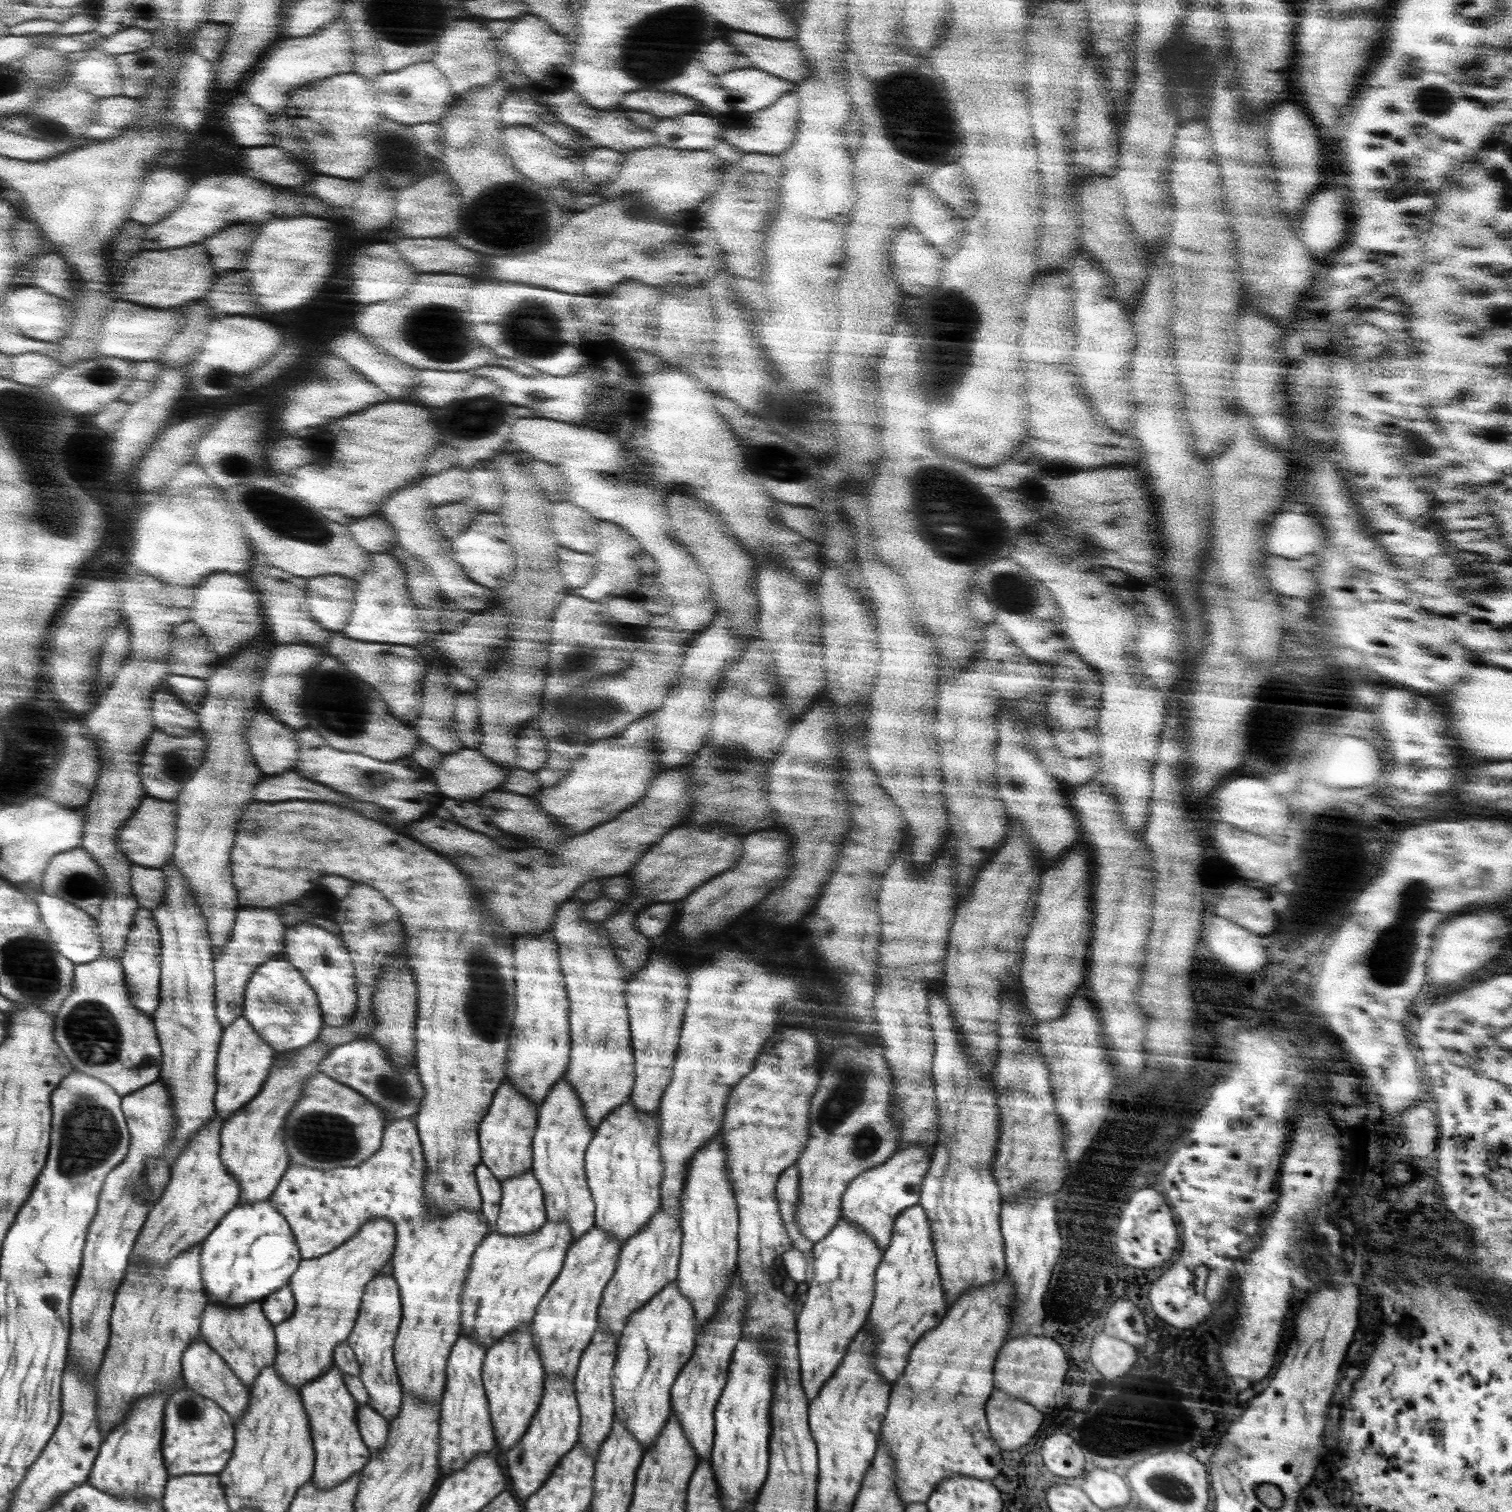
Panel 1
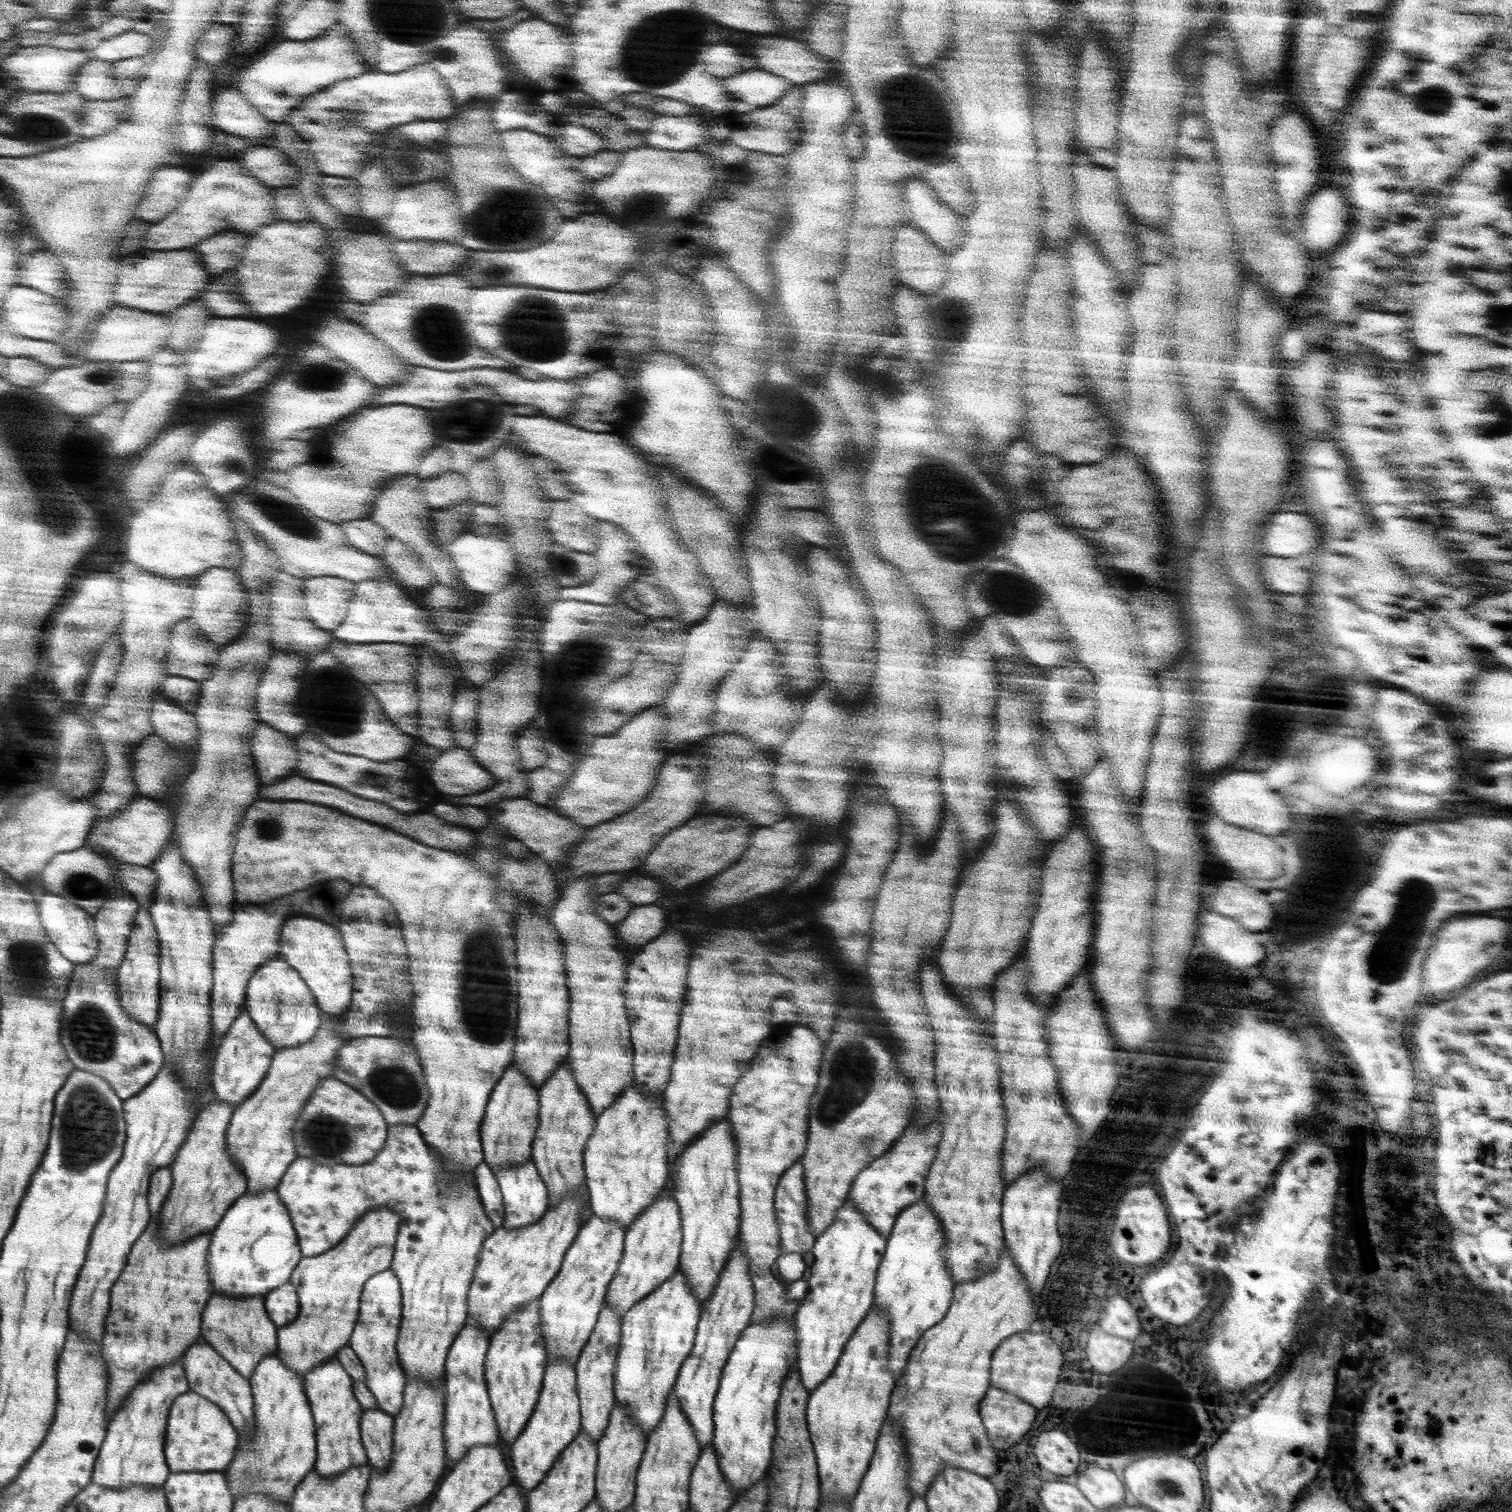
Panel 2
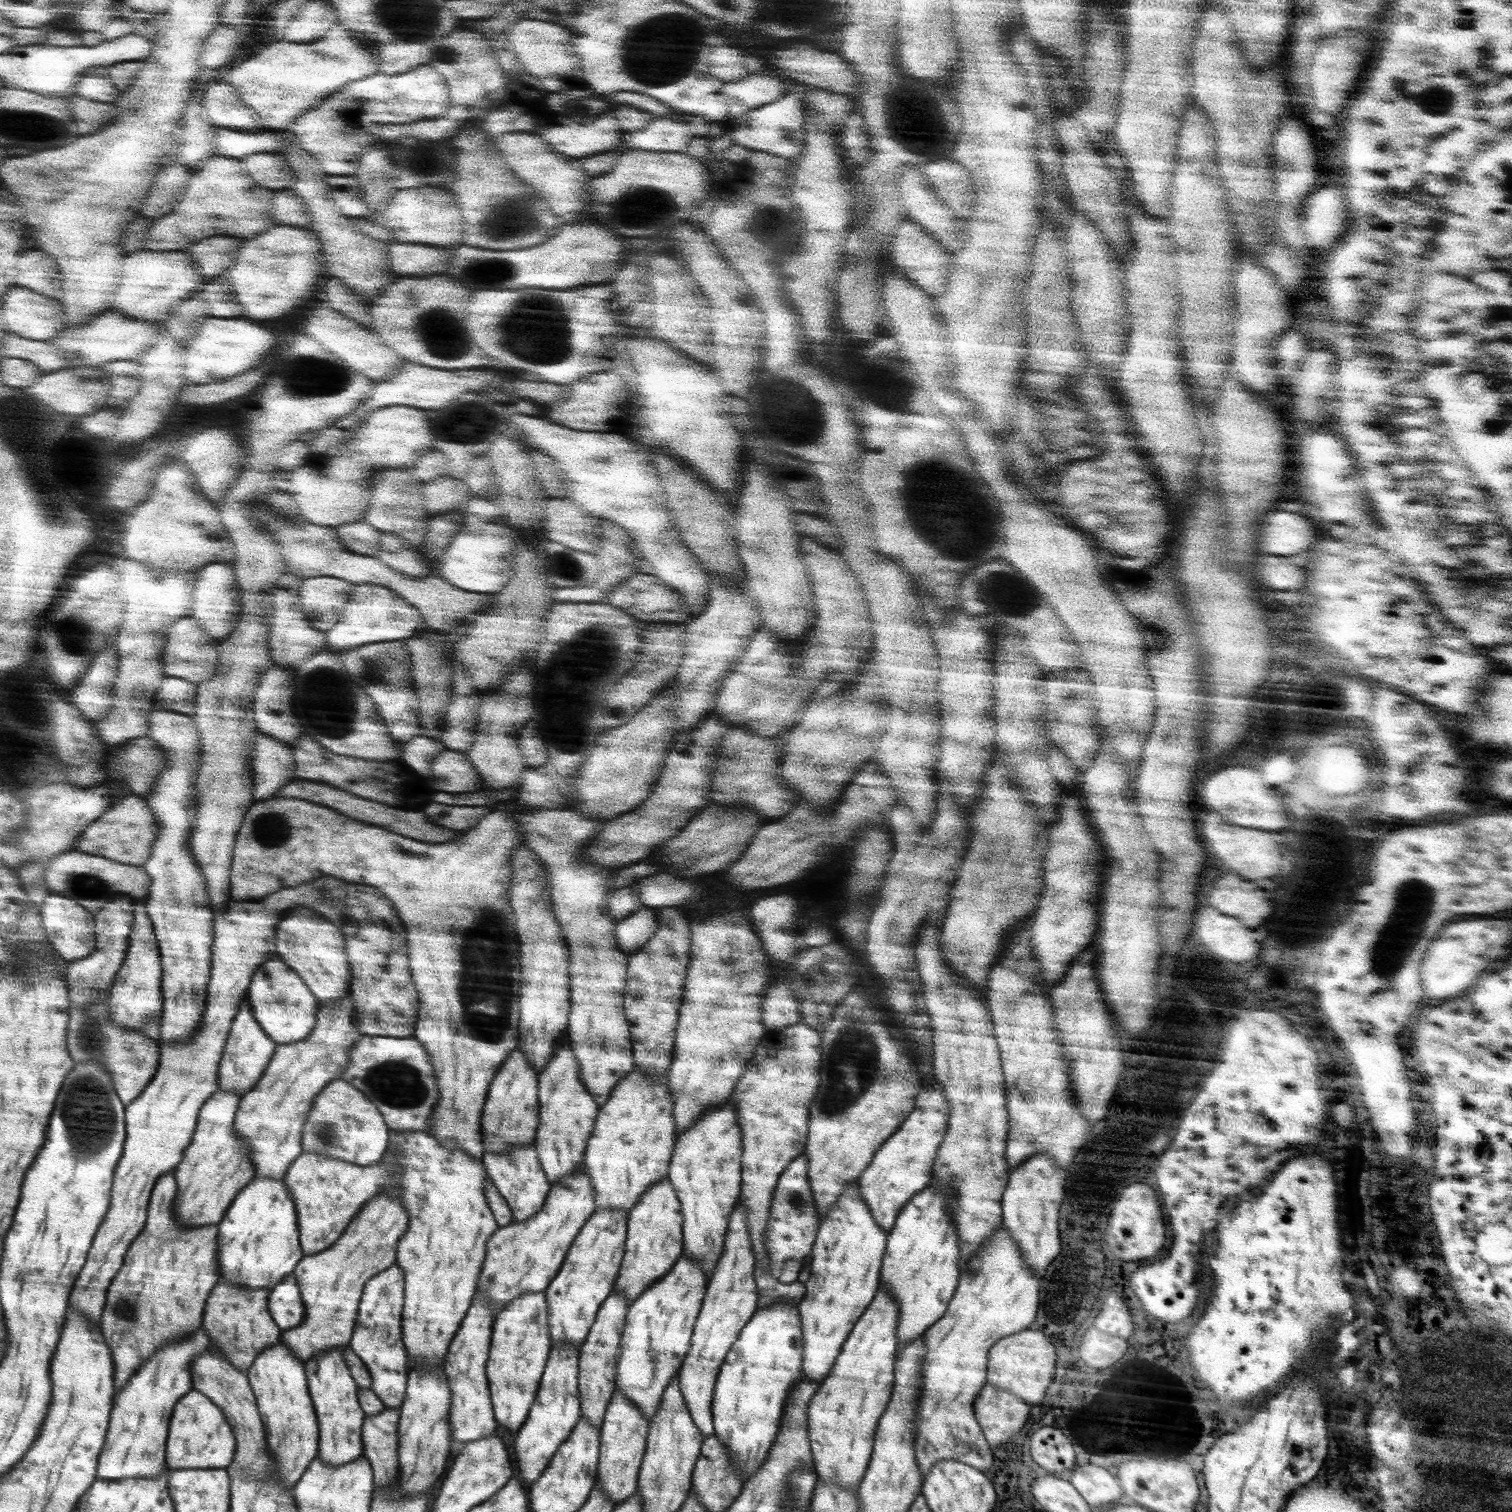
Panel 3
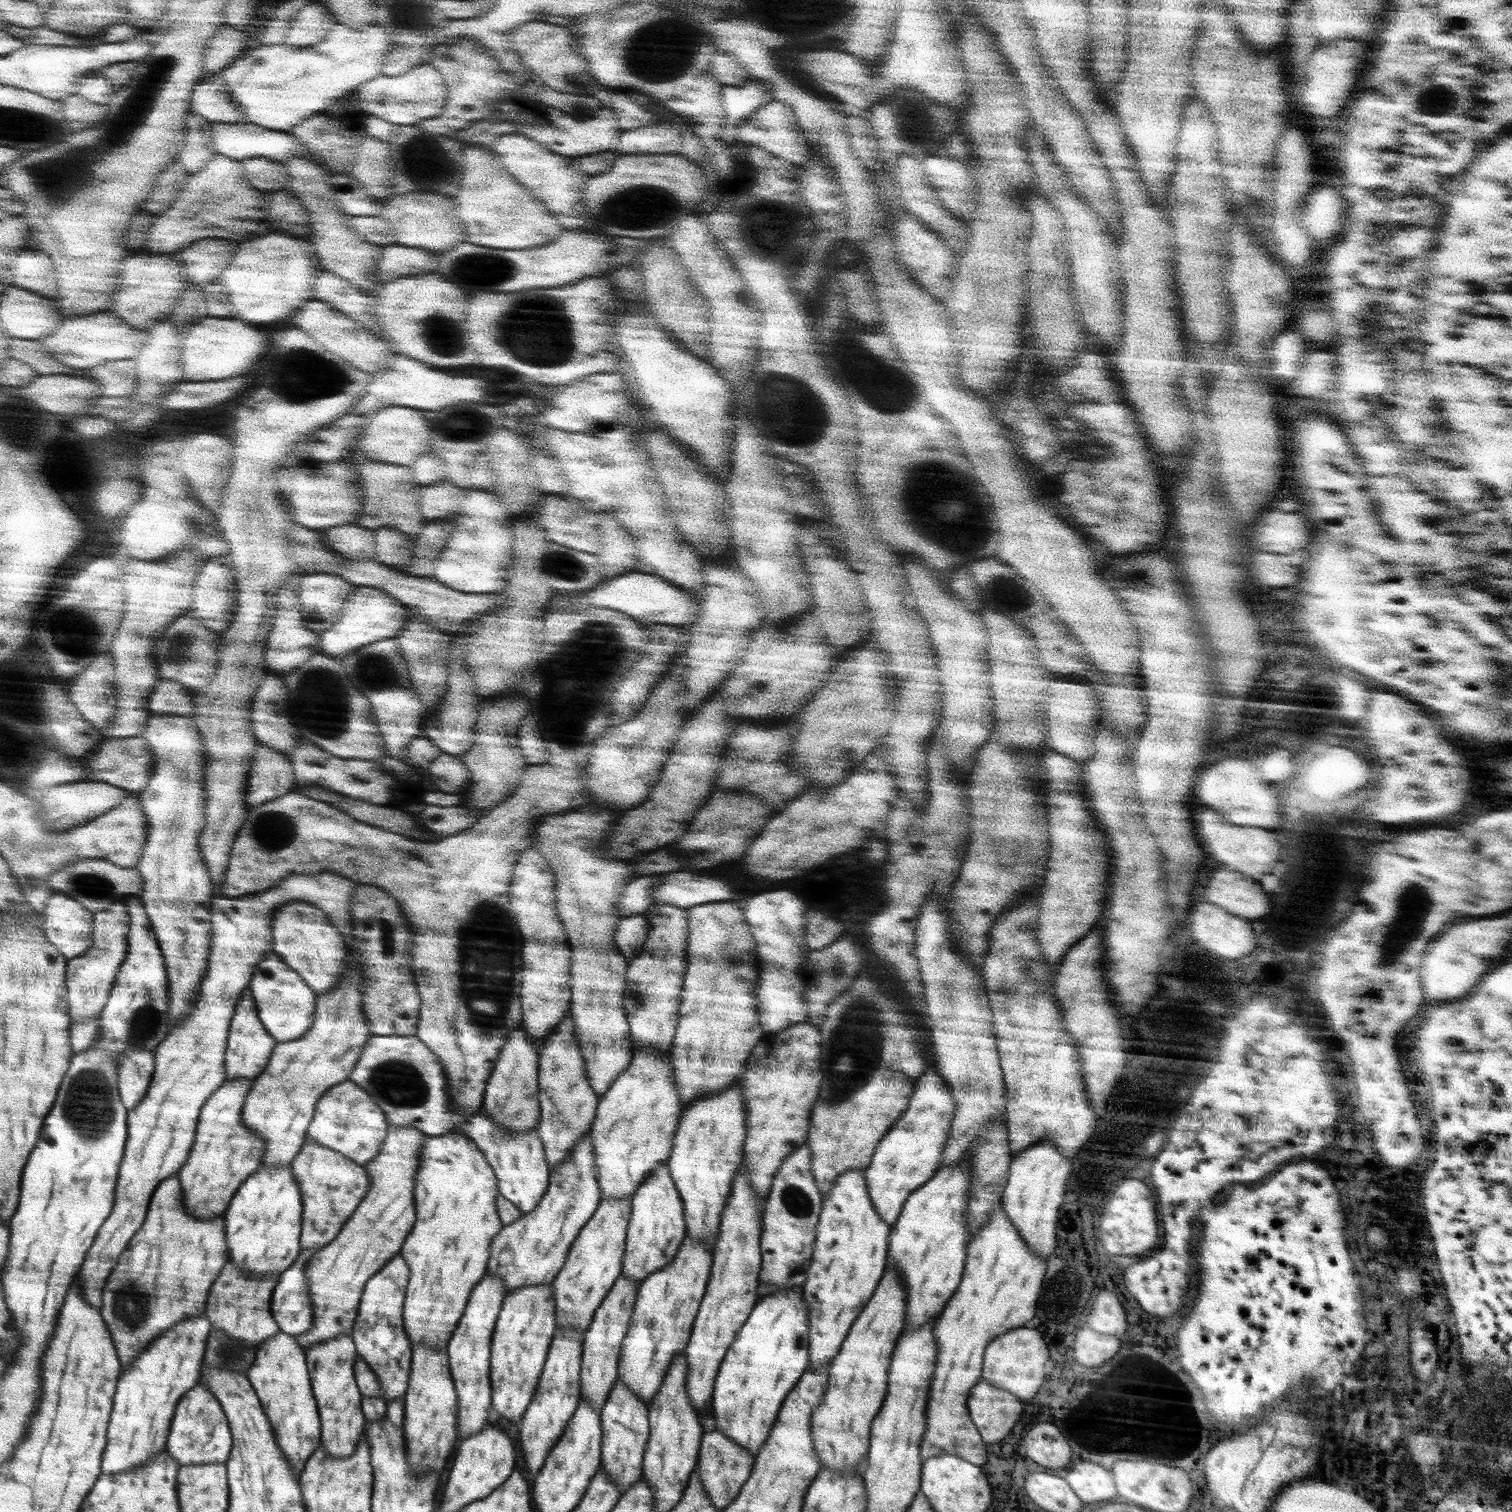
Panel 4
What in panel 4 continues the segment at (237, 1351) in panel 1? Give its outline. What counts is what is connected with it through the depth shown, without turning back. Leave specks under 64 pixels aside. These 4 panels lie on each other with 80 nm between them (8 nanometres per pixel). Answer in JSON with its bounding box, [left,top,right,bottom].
[205,1262,281,1350]

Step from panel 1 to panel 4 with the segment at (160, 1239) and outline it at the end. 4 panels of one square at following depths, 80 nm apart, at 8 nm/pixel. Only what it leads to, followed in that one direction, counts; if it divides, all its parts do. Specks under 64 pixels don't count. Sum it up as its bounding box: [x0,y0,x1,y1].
[176,1078,265,1221]

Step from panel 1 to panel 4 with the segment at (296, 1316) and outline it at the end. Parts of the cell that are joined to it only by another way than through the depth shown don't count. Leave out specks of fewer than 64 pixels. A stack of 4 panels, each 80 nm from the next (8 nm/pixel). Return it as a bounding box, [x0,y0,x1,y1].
[293,1126,426,1348]

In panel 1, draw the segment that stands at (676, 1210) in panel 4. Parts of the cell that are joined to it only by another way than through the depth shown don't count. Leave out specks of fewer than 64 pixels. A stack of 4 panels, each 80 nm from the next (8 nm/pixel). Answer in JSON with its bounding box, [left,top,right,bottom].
[598,1207,682,1339]

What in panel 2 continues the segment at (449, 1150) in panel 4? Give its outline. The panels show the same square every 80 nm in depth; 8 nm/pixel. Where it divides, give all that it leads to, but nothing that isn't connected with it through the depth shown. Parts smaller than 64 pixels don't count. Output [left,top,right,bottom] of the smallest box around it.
[275,1124,496,1384]

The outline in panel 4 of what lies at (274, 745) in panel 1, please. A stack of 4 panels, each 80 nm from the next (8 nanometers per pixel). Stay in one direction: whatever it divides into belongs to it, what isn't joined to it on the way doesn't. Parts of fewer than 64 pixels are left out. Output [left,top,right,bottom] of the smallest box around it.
[247,745,294,810]

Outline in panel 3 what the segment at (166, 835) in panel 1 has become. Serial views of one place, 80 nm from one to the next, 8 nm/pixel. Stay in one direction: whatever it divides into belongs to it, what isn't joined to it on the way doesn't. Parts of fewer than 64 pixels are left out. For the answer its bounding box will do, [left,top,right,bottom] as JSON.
[63,794,160,867]

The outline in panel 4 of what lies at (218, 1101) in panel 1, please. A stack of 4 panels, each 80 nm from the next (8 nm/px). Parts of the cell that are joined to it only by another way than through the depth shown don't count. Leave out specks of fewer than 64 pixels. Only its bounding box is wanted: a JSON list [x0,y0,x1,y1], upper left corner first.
[224,988,277,1080]

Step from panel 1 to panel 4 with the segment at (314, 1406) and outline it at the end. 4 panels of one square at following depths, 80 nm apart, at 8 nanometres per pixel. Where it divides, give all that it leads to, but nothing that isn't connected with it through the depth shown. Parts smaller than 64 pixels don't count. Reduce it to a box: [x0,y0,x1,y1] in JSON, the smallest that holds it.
[305,1332,369,1458]

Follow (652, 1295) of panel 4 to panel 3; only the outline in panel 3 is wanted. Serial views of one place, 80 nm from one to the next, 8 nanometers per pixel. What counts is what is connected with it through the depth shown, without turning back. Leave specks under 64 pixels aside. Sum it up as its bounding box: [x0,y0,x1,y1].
[616,1254,708,1418]

